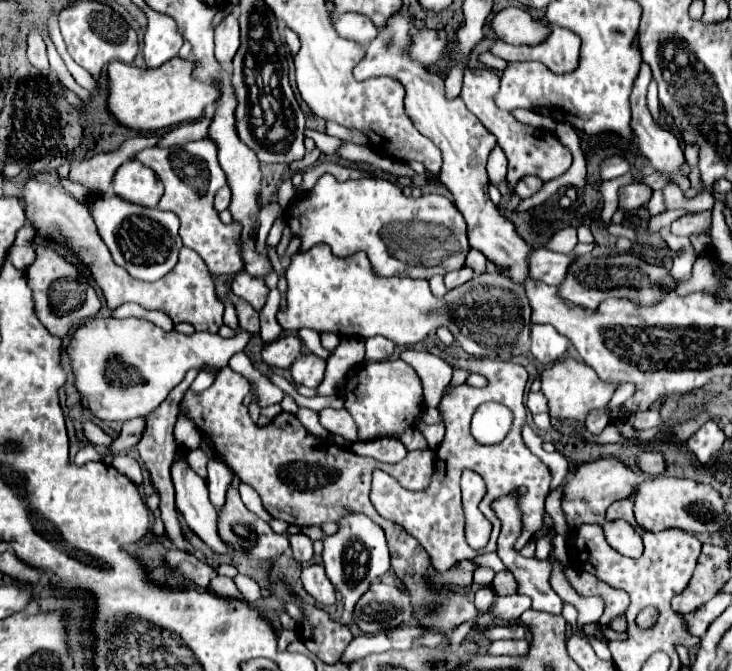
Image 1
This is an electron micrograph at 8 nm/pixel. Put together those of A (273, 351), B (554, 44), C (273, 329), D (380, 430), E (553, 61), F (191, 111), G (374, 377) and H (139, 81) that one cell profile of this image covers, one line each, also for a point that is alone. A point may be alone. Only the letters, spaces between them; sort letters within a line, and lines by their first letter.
A
B E
C
D G
F H

